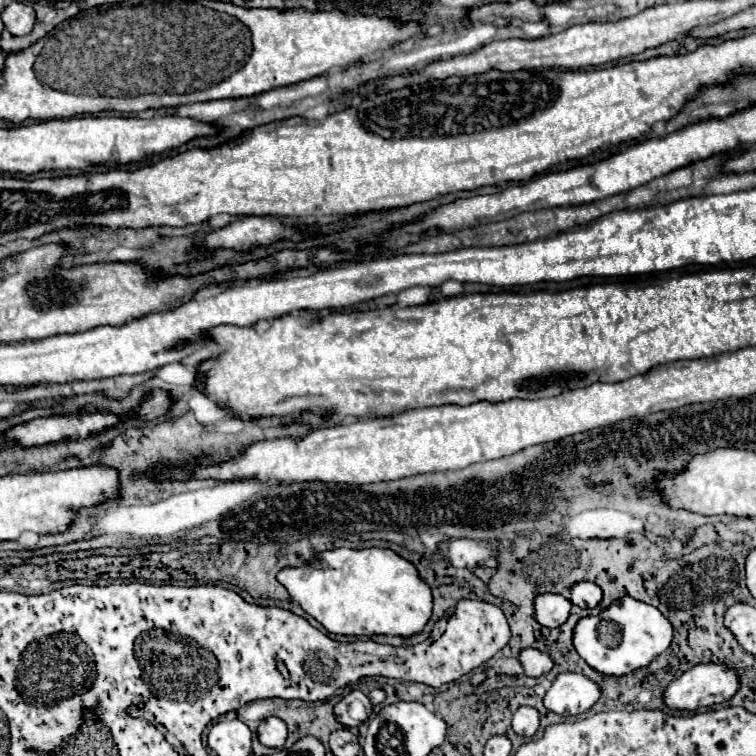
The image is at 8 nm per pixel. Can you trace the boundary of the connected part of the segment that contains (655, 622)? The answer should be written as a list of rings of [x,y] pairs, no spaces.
[[[623,596],[621,602],[611,604],[597,616],[585,616],[573,630],[573,646],[577,654],[597,672],[609,676],[623,676],[635,668],[647,666],[655,656],[665,652],[671,644],[671,622],[651,604]]]

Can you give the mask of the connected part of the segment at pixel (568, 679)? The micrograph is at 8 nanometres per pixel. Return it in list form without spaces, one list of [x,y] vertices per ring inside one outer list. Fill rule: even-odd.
[[[563,672],[553,680],[553,686],[547,690],[543,704],[547,710],[575,716],[587,712],[601,696],[601,688],[579,672]]]

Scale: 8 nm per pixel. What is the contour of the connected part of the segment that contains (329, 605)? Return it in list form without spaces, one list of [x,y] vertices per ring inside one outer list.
[[[333,548],[319,552],[313,564],[287,566],[277,574],[277,580],[287,588],[289,596],[319,624],[323,624],[333,634],[345,636],[413,636],[419,634],[427,620],[431,618],[431,588],[419,576],[413,562],[401,558],[391,548]]]

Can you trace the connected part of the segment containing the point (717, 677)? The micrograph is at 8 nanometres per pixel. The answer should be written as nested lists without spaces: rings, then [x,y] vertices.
[[[699,664],[689,672],[679,676],[663,692],[663,700],[677,710],[697,710],[701,706],[717,706],[735,696],[739,688],[739,672],[735,668],[725,668],[725,664]]]

